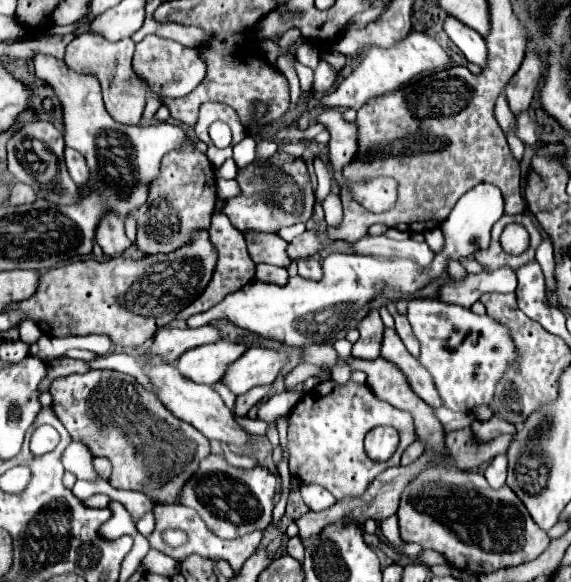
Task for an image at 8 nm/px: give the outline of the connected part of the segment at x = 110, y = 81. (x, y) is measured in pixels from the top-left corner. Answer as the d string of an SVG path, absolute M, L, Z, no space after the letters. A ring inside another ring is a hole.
M81 34L75 36L73 42L67 46L67 54L65 54L65 62L75 70L75 72L83 72L89 70L93 74L97 74L101 88L103 88L103 100L105 100L105 108L107 112L121 124L139 124L143 110L145 110L145 100L147 100L147 92L149 92L149 84L139 78L131 66L131 38L123 38L119 42L109 42L103 40L99 34Z

